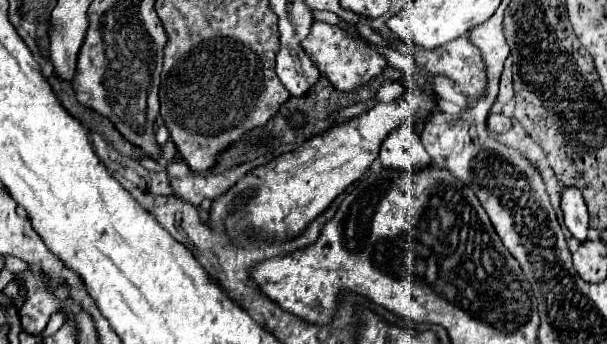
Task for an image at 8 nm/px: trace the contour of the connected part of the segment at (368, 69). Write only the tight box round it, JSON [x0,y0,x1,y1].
[302,22,388,90]

